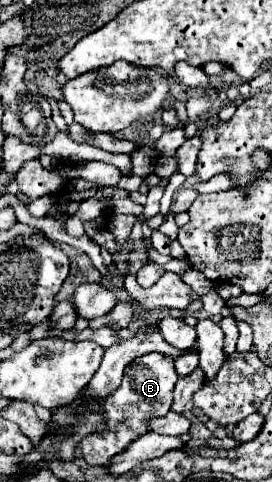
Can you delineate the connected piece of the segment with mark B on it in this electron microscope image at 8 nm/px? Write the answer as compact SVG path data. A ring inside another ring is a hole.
M145 354L133 360L125 368L125 376L117 394L109 396L103 404L105 428L97 434L89 434L79 442L81 454L89 466L109 466L111 458L121 454L133 440L149 432L149 420L165 416L171 410L173 386L177 382L177 372L173 358L163 358L163 354Z

